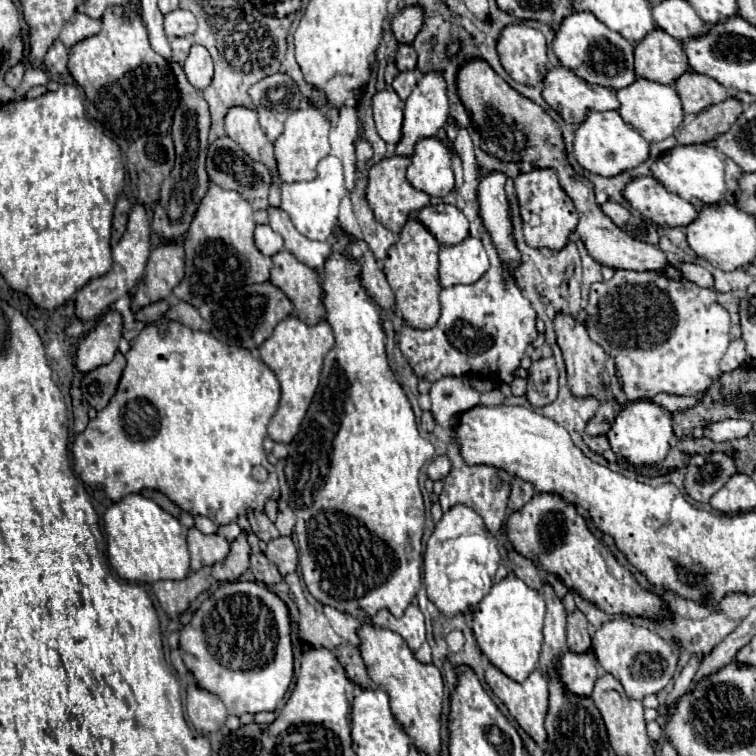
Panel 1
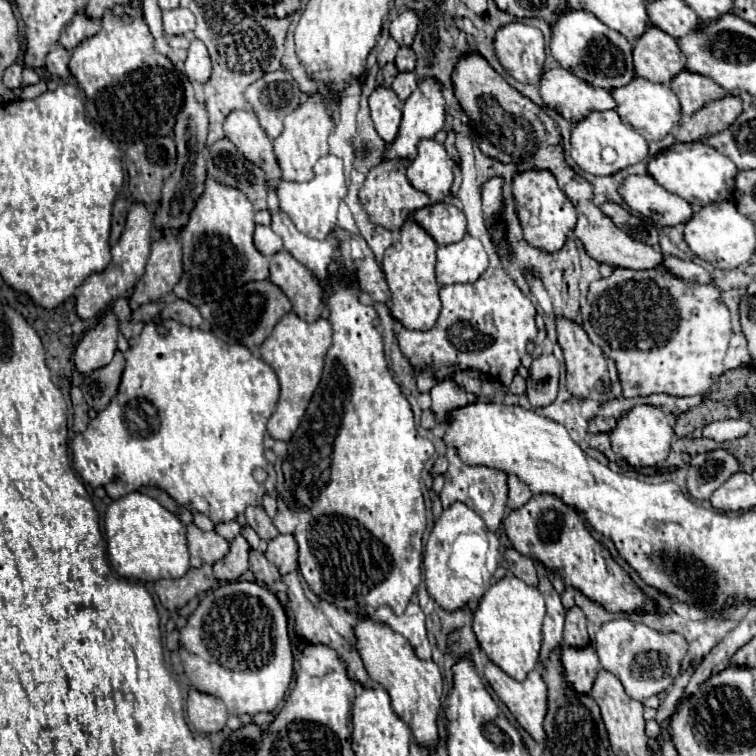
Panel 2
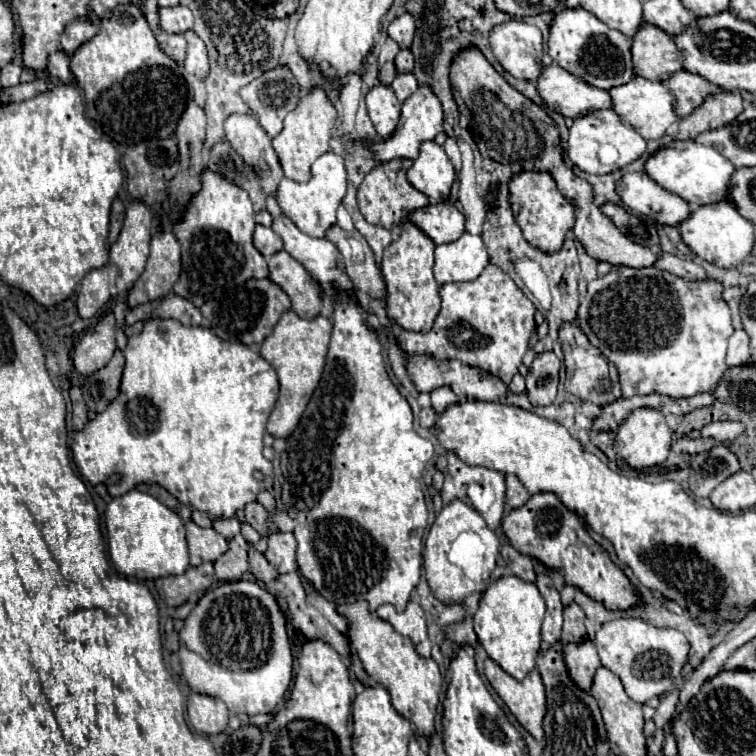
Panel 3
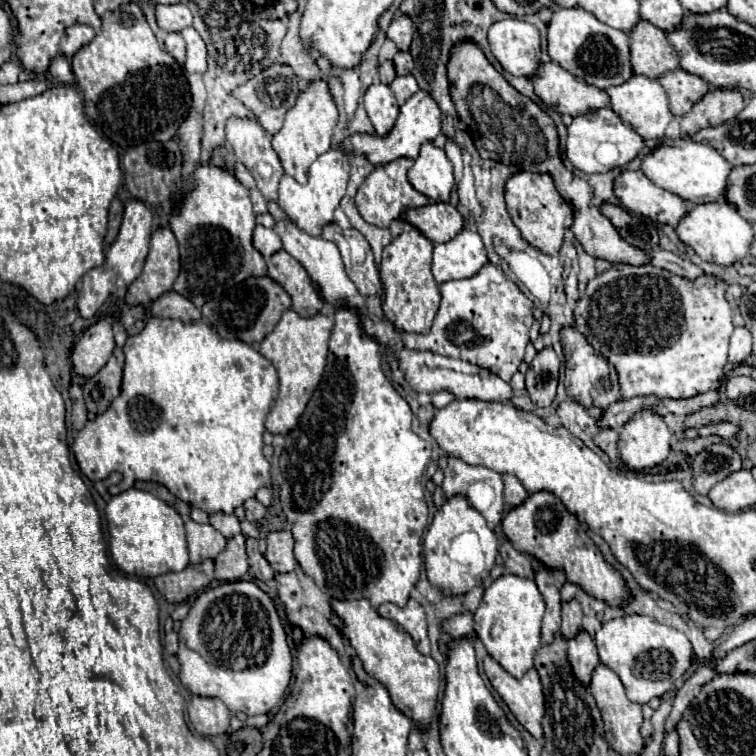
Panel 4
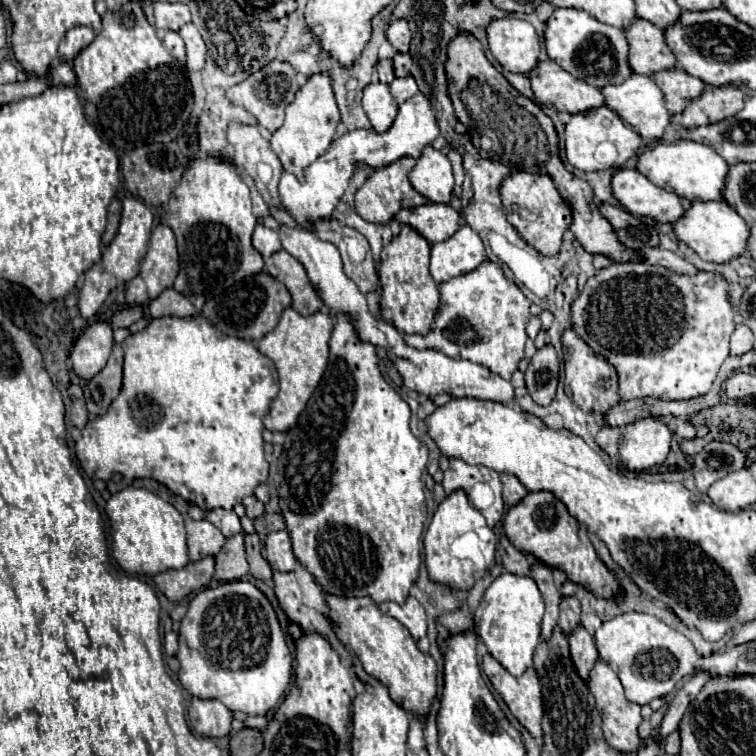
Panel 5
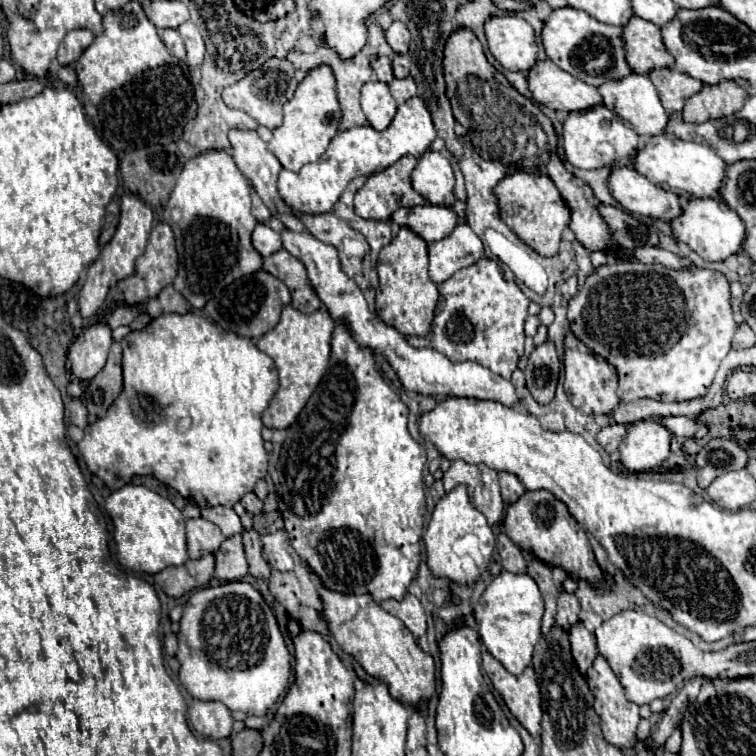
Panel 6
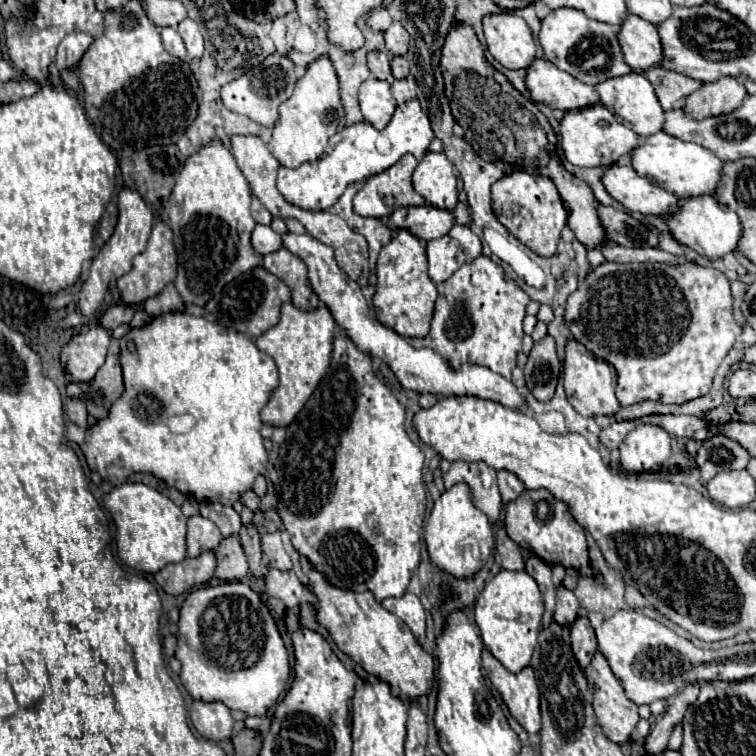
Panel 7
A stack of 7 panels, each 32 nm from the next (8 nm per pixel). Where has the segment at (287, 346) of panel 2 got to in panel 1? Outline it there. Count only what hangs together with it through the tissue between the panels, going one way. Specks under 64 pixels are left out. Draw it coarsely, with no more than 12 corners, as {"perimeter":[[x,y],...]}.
{"perimeter":[[288,316],[258,348],[282,388],[268,424],[290,444],[334,334]]}

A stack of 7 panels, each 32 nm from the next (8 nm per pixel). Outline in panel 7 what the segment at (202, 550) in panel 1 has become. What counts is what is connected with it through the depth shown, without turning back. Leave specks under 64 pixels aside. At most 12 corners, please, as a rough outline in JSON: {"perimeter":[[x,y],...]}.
{"perimeter":[[200,514],[188,518],[188,556],[216,550],[222,534]]}

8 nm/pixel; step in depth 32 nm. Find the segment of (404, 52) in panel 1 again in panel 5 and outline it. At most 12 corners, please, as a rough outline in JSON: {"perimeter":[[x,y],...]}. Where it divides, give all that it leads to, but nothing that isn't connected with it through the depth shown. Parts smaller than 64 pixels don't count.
{"perimeter":[[410,54],[392,58],[396,76],[408,76],[412,68]]}

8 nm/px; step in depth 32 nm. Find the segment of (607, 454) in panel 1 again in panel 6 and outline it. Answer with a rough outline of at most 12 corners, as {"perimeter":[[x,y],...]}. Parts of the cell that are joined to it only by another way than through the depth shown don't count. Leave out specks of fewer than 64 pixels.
{"perimeter":[[610,424],[596,440],[608,454],[618,452],[626,426]]}

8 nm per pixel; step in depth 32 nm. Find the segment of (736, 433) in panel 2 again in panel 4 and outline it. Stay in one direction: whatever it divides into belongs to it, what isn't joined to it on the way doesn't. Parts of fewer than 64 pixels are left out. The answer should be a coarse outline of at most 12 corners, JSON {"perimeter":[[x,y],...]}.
{"perimeter":[[732,422],[708,424],[698,430],[700,436],[716,434],[732,440],[740,426]]}

